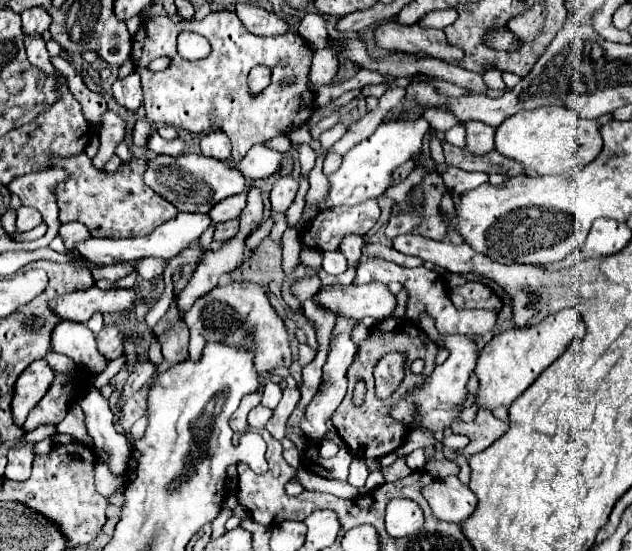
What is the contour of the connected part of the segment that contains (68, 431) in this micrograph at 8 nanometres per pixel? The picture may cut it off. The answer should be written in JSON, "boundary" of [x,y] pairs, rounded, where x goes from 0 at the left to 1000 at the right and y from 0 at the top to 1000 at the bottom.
{"boundary":[[[123,735],[111,739],[104,760],[98,768],[92,768],[89,775],[89,786],[79,793],[79,797],[89,797],[95,789],[111,789],[117,793],[120,800],[133,800],[139,808],[142,800],[142,789],[136,786],[136,771],[133,771],[133,757],[130,757],[130,742]]]}

